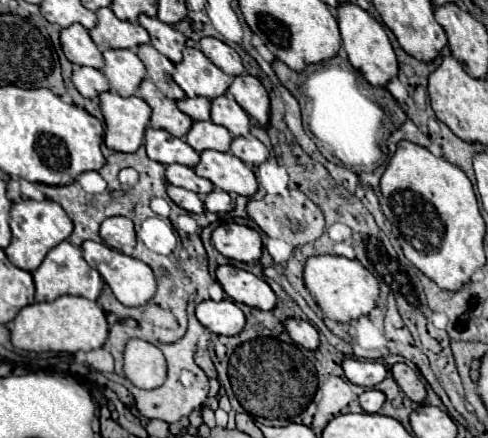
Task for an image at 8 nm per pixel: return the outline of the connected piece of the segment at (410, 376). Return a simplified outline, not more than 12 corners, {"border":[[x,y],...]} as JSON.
{"border":[[395,363],[397,385],[409,399],[423,403],[425,387],[405,363]]}

